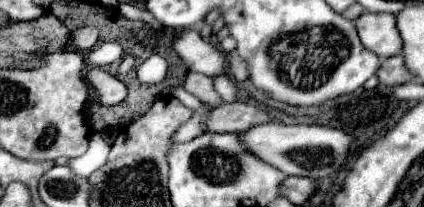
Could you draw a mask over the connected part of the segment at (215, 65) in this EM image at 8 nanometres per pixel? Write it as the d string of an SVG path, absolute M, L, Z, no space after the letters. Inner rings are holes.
M184 29L174 41L174 49L186 63L188 71L198 71L208 77L218 77L224 75L228 69L226 55L216 45L206 43L194 29Z

